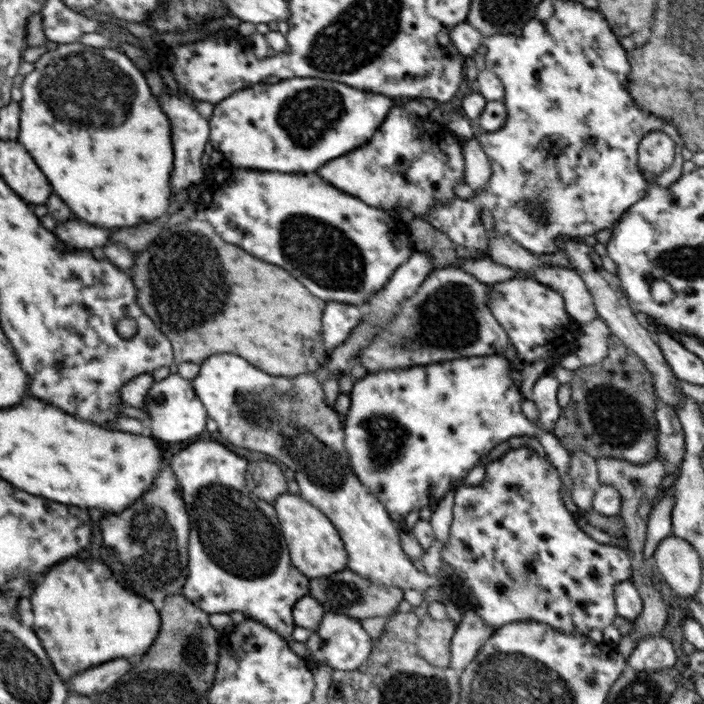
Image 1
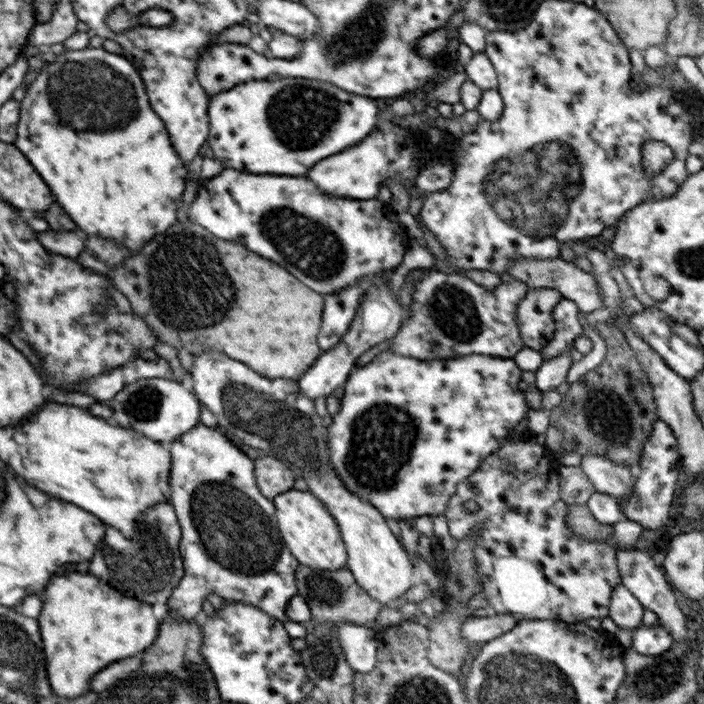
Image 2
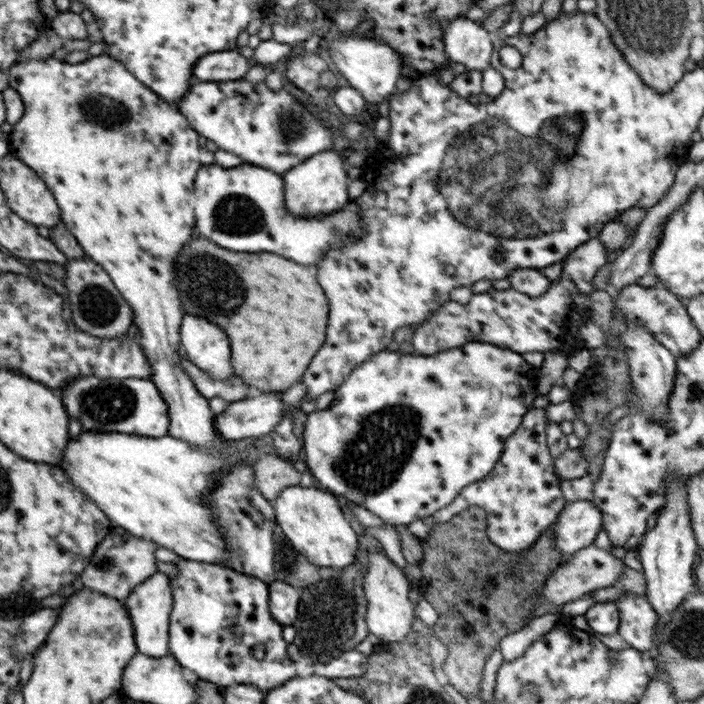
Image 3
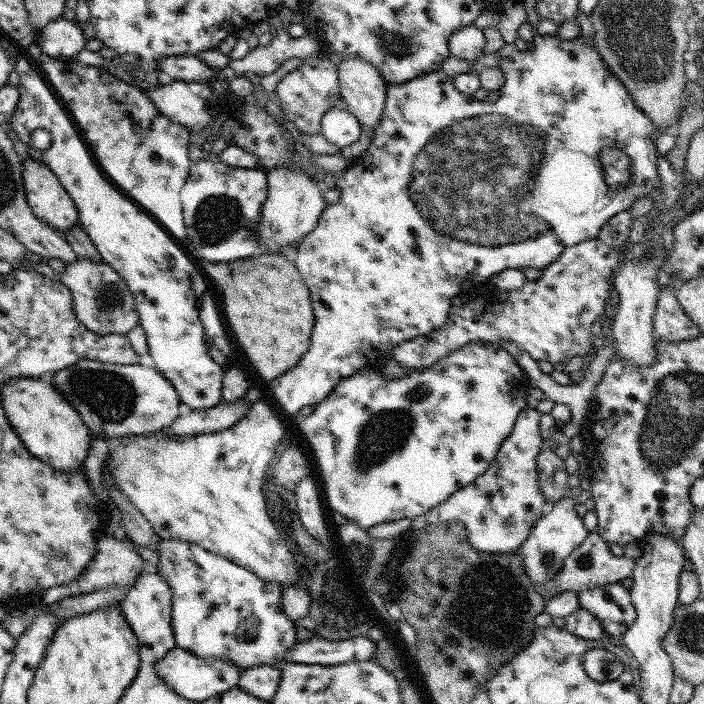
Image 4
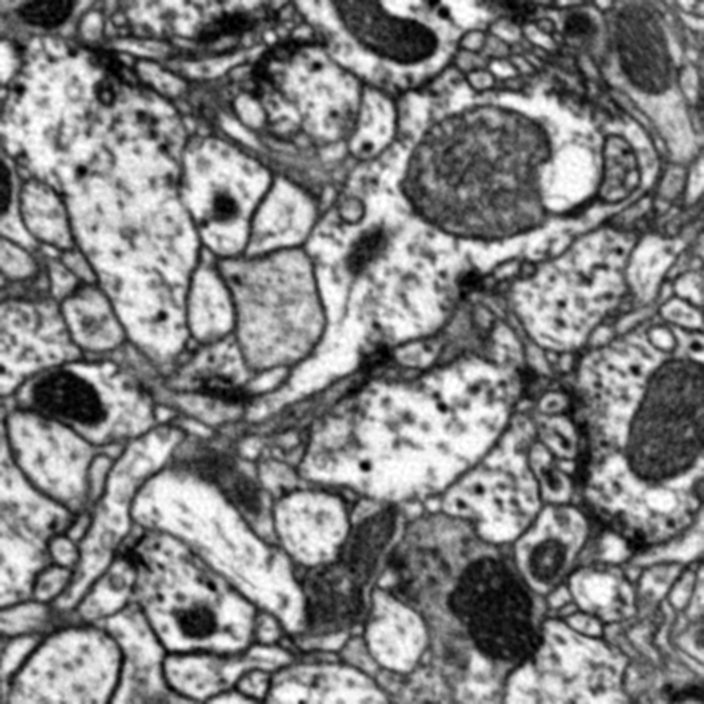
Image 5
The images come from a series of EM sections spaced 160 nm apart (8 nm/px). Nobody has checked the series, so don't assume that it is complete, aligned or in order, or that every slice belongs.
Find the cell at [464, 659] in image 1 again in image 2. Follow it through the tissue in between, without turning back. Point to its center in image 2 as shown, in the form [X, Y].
[478, 630]

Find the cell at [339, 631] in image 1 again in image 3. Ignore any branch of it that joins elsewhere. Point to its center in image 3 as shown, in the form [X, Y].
[354, 664]

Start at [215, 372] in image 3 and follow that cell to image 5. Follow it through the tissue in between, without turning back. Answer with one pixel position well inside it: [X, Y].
[211, 316]

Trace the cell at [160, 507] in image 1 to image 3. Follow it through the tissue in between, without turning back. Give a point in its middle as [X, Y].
[120, 562]

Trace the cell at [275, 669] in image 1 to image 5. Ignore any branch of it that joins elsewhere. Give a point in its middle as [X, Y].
[191, 609]

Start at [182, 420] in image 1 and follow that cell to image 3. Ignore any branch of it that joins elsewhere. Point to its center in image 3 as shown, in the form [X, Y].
[134, 406]

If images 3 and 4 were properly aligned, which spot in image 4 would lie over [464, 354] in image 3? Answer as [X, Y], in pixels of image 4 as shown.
[455, 360]

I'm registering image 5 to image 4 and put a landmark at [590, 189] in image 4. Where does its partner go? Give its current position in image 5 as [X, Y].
[595, 186]

